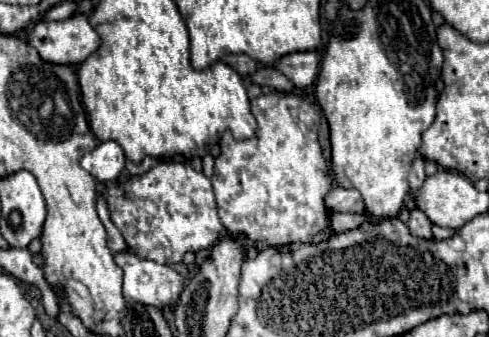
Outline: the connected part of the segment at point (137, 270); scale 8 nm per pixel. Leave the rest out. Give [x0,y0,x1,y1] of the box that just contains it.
[115,252,185,310]

